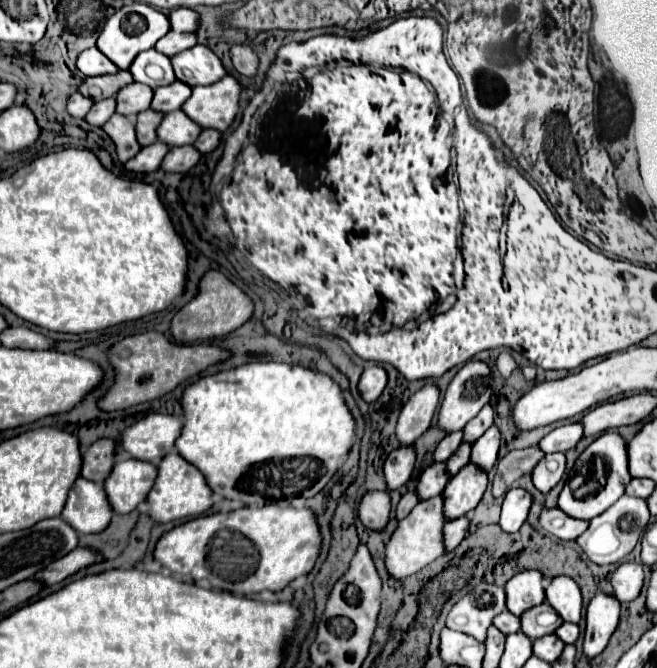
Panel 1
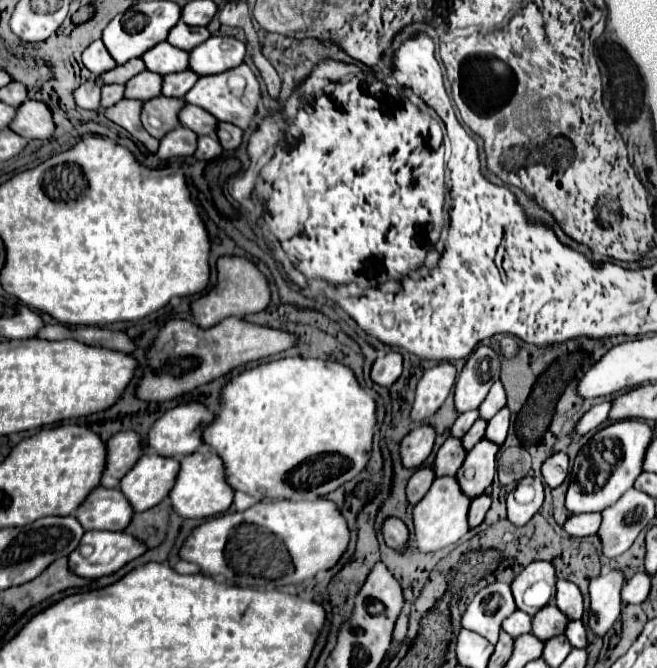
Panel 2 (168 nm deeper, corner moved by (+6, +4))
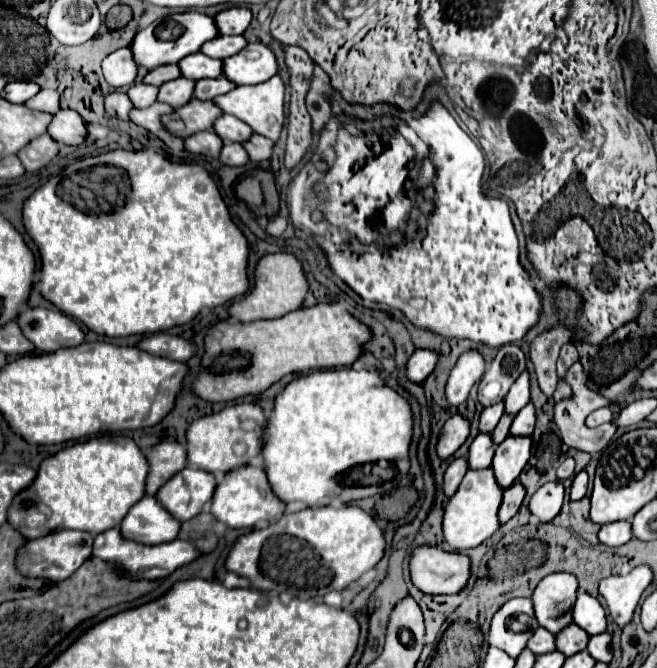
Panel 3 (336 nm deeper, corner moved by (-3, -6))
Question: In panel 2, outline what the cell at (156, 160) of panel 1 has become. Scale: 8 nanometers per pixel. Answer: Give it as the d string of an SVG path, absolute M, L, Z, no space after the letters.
M178 126L174 130L170 130L162 140L160 146L156 150L156 160L170 160L176 156L190 156L192 150L196 150L196 134L192 134L192 130Z

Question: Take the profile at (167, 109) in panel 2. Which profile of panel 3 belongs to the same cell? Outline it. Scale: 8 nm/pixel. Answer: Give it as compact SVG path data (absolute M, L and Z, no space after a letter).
M193 98L189 104L177 108L177 110L173 112L173 116L179 118L179 120L183 120L183 124L185 124L185 128L183 128L183 132L181 132L179 136L181 136L181 138L189 138L189 136L195 134L195 132L213 128L213 122L215 122L219 116L223 116L223 112L221 112L221 108L219 108L215 102L211 102L211 100L197 100L197 98Z

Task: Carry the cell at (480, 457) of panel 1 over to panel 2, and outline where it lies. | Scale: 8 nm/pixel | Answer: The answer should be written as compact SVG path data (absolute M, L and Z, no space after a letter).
M502 408L494 418L488 420L484 438L496 446L502 446L506 440L506 434L508 434L508 422L510 422L510 412L508 412L508 408Z

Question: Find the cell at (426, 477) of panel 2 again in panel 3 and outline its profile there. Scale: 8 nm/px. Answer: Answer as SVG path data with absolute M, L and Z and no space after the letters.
M461 456L457 460L453 460L445 472L445 480L443 480L443 490L447 496L453 496L463 480L463 476L467 474L469 470L469 462L467 462L467 456Z

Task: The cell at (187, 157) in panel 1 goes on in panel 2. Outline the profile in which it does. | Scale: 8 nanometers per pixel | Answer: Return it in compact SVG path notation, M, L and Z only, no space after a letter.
M198 136L198 144L194 152L196 160L212 160L220 152L222 152L222 146L220 142L216 142L216 136Z

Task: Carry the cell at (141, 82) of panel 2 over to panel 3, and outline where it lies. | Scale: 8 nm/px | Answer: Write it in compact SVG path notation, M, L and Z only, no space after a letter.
M177 78L173 82L165 82L159 88L159 100L171 104L173 108L181 108L189 100L193 100L193 92L195 92L195 80Z

